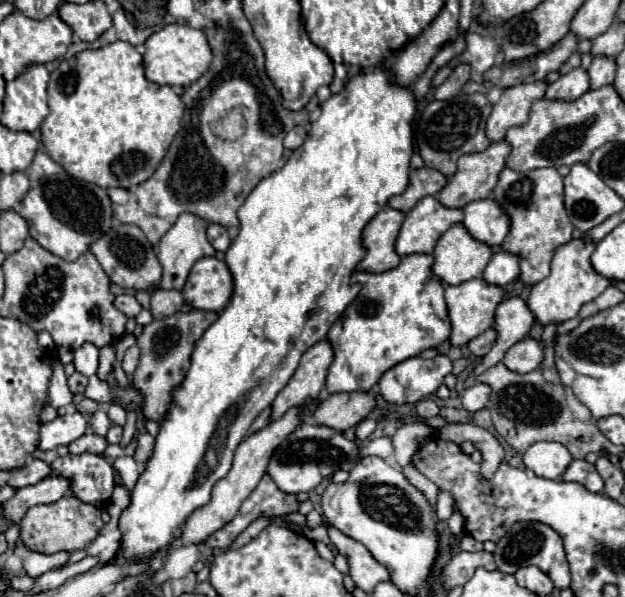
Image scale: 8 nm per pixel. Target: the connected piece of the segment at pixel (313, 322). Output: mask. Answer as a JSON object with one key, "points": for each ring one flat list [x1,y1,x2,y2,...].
{"points":[[374,69,372,73,360,73,360,75,356,75,356,77,352,77,350,81,348,81,348,85,344,87,344,91,342,93,338,93,338,95,332,95,328,101,324,101,322,105,320,105,320,117,312,123,312,127,310,127,310,133,308,133,308,137,306,137,306,141,304,141,304,145,302,147,298,147,296,151,292,151,292,157,286,161,286,165,282,167,282,169,278,169,278,171,274,171,272,175,268,175,268,177,264,177,254,189,252,189,252,193,248,195,248,199,244,201,244,205,238,209,238,221,240,221,240,231,238,231,238,237,232,241,232,245,228,247,228,251,226,251,226,265,228,265,228,269,230,269,230,273,232,273,232,279,234,279,234,291,232,291,232,299,230,299,230,303,218,313,218,319,204,331,204,335,196,341,196,345,194,345,194,353,192,353,192,357,190,357,190,369,188,369,188,373,186,373,186,377,184,377,184,381,174,389,174,393,172,393,172,401,170,401,170,407,168,407,168,411,164,413,164,417,162,417,162,421,158,423,160,425,160,429,158,429,158,433,156,433,156,437,154,437,154,449,152,449,152,455,148,457,148,461,146,461,146,465,144,465,144,471,140,473,140,477,138,477,138,481,136,481,136,485,134,485,134,489,132,489,132,493,130,493,130,505,122,511,122,515,120,515,120,521,118,521,118,529,120,529,120,533,122,533,122,537,120,537,120,547,118,547,118,551,116,551,116,555,114,555,114,559,112,559,112,563,114,561,118,561,118,559,130,559,130,561,134,561,134,563,146,563,150,557,154,557,156,553,162,553,162,551,166,551,166,547,176,539,176,531,184,525,184,521,186,521,186,517,188,515,192,515,198,507,202,507,202,505,206,505,208,501,210,501,210,493,212,493,212,487,214,487,214,483,216,481,220,481,222,477,226,477,226,473,230,471,230,467,232,467,232,457,234,457,234,451,236,451,236,447,238,447,238,443,244,439,244,435,246,435,246,431,248,431,248,427,252,425,252,421,258,417,258,413,262,411,262,409,266,409,266,407,270,407,270,403,274,401,274,397,278,395,278,391,288,383,288,379,294,375,294,371,296,371,296,367,298,367,298,361,300,361,300,357,302,357,302,353,306,351,306,349,310,349,314,343,318,343,318,341,322,341,324,337,326,337,326,333,328,333,328,329,332,327,332,323,338,319,338,317,342,317,342,309,346,309,346,305,350,305,350,301,354,301,354,297,358,295,358,289,360,289,360,285,354,285,352,283,352,271,354,271,354,267,362,261,362,257,364,257,364,247,360,245,360,241,362,241,362,229,366,227,366,223,386,205,386,201,390,199,390,197,394,197,394,195,400,195,400,193,404,193,404,189,406,189,406,185,408,185,408,173,410,173,410,155,412,155,412,119,414,119,414,113,416,113,416,101,414,101,414,95,412,95,412,91,410,89,402,89,402,87,398,87,398,85,394,85,392,83,392,77,390,77,390,73,388,71,382,71,382,69]]}

